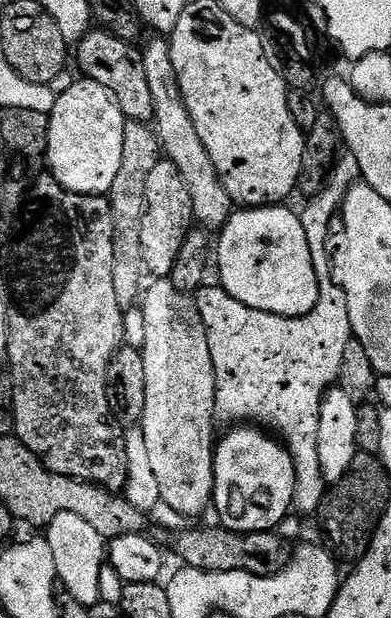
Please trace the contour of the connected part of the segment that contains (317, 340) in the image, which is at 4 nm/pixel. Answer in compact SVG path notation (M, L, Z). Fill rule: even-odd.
M317 264L316 274L320 284L320 298L316 306L301 317L283 317L246 307L246 303L238 303L238 299L231 297L216 283L209 284L195 294L196 306L202 315L202 323L206 323L206 335L210 339L210 359L214 359L217 422L224 427L251 423L278 435L284 448L294 459L296 490L292 509L312 515L319 514L326 492L322 463L318 463L320 408L324 402L324 394L339 382L342 355L346 355L346 347L354 339L346 291L342 291L336 278L332 276L332 265Z

